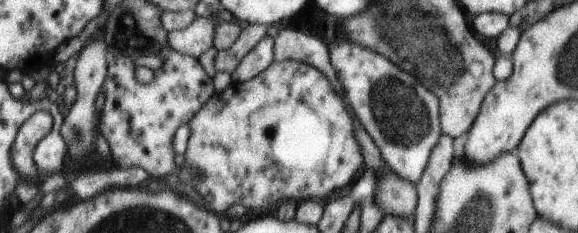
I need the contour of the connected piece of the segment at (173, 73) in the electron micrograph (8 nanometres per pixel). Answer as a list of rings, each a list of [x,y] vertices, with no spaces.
[[[168,43],[162,47],[160,58],[163,65],[157,74],[148,83],[137,81],[134,61],[125,55],[109,56],[107,62],[107,77],[101,85],[105,101],[101,111],[100,133],[109,143],[110,155],[114,159],[115,167],[141,167],[150,176],[150,179],[160,179],[163,182],[165,175],[175,173],[179,176],[181,166],[175,164],[175,151],[172,141],[177,129],[189,123],[197,115],[204,104],[215,93],[213,80],[210,74],[203,69],[201,62],[195,56],[175,51]]]

